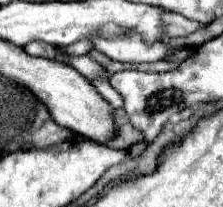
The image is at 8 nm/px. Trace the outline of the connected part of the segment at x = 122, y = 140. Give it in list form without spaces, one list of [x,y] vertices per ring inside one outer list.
[[[130,122],[126,124],[120,124],[118,126],[118,134],[114,140],[106,142],[106,146],[112,146],[112,148],[122,148],[122,150],[128,150],[132,144],[136,142],[144,142],[144,134],[134,130],[134,126],[130,126]]]

